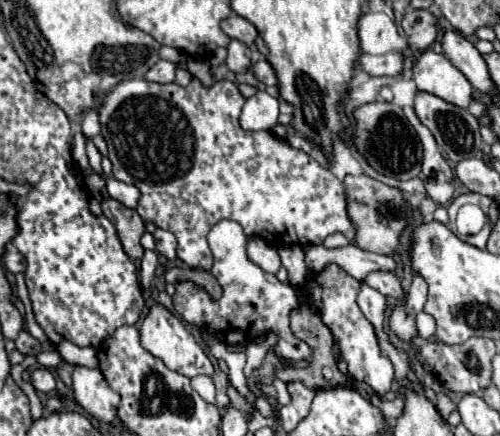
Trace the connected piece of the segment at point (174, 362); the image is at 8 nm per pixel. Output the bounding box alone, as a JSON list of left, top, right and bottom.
[141,305,215,377]

